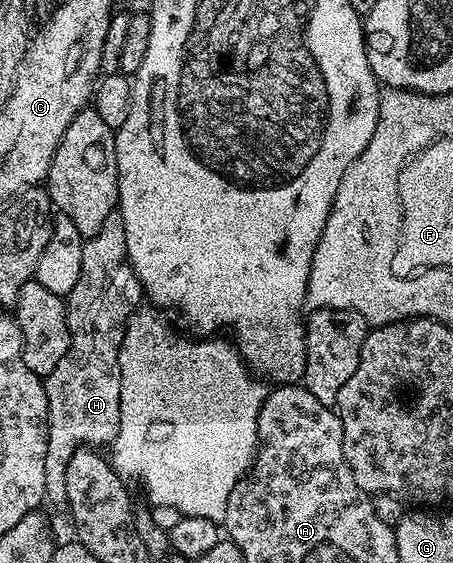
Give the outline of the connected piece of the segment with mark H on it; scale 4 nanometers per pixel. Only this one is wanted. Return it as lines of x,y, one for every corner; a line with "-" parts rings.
114,211
104,218
104,226
96,235
89,237
84,243
84,262
80,262
80,278
76,286
72,286
70,295
65,297
66,317
70,331
68,354
60,358
60,363
52,374
44,378
46,397
48,398
48,454
44,458
45,499
60,506
66,504
65,471
68,460
78,448
83,446
109,445
120,426
120,342
124,338
124,330
128,318
134,309
143,303
142,283
130,265
124,234
124,218
122,213

